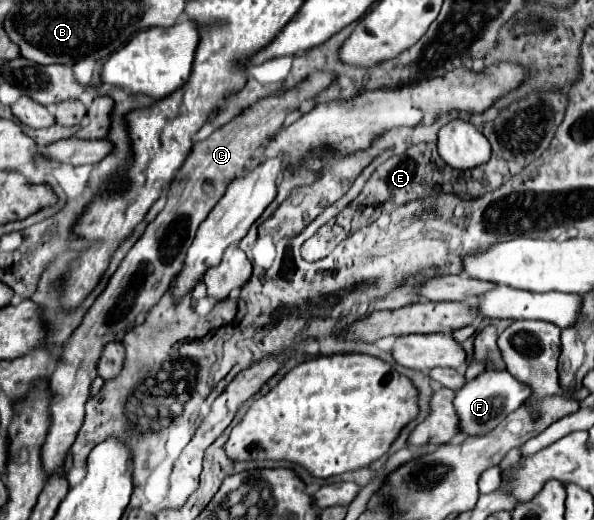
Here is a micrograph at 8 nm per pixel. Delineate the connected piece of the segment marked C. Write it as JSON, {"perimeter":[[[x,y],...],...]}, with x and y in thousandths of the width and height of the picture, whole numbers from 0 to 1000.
{"perimeter":[[[527,138],[493,169],[476,169],[470,185],[449,185],[419,208],[412,208],[402,223],[396,223],[379,242],[365,246],[352,265],[332,273],[315,300],[311,315],[298,327],[291,354],[285,362],[285,381],[278,400],[251,427],[244,450],[227,465],[217,481],[197,523],[184,535],[177,558],[157,581],[150,600],[143,604],[133,631],[120,642],[120,650],[106,665],[103,692],[96,700],[96,715],[86,723],[89,758],[103,758],[103,773],[86,781],[89,812],[72,854],[72,896],[79,915],[99,908],[106,900],[109,877],[126,850],[136,812],[143,804],[143,773],[150,765],[153,715],[163,708],[170,677],[184,658],[204,658],[207,646],[231,623],[241,623],[247,596],[258,592],[271,569],[285,558],[291,531],[305,519],[315,477],[322,473],[335,431],[348,419],[355,400],[365,392],[382,354],[409,331],[409,319],[433,296],[433,288],[449,273],[463,254],[473,250],[480,227],[490,215],[513,208],[537,177],[551,173],[564,158],[564,142],[557,138]]]}

